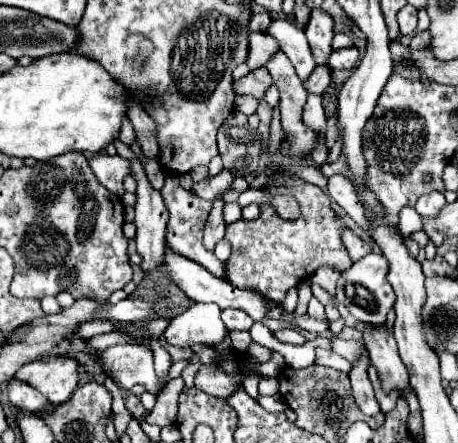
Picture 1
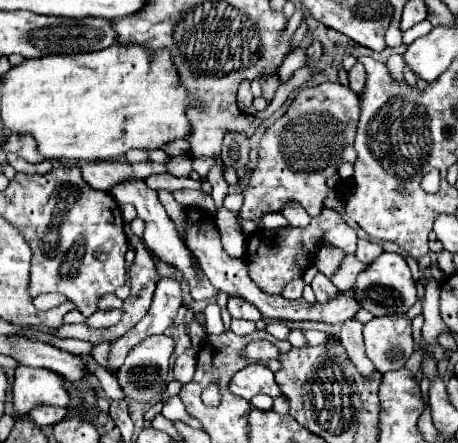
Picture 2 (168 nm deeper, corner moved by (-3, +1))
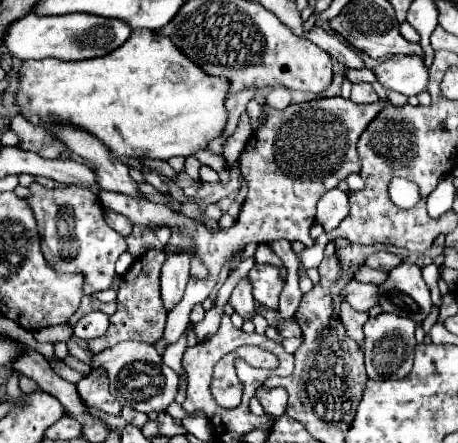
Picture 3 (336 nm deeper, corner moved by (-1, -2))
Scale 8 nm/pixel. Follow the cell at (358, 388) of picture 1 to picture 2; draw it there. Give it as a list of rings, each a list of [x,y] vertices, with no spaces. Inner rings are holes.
[[[346,320],[342,324],[342,332],[340,332],[340,344],[344,346],[348,360],[352,360],[352,364],[356,366],[356,370],[360,372],[360,376],[368,378],[372,376],[372,372],[376,372],[374,364],[368,360],[366,352],[364,352],[364,338],[362,338],[362,322],[356,320]]]

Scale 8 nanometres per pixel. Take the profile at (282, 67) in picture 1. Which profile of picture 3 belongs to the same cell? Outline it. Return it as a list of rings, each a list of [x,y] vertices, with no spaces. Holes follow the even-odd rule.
[[[342,97],[290,105],[284,111],[264,105],[266,121],[250,137],[238,159],[240,171],[248,181],[248,197],[236,225],[230,229],[220,229],[218,233],[210,233],[206,225],[196,225],[166,205],[156,205],[148,199],[130,199],[130,195],[118,195],[112,191],[100,191],[98,197],[102,207],[126,215],[132,223],[144,223],[154,229],[168,225],[192,235],[196,239],[192,253],[210,269],[210,277],[204,281],[190,277],[184,299],[168,313],[168,323],[164,329],[166,343],[172,345],[180,339],[190,323],[188,317],[192,307],[202,303],[212,293],[222,265],[226,265],[240,247],[250,241],[272,243],[276,239],[286,239],[290,243],[300,241],[306,247],[314,243],[310,239],[310,227],[314,225],[316,217],[316,203],[326,191],[338,187],[338,183],[350,173],[360,171],[356,141],[368,127],[370,119],[382,111],[382,107],[386,107],[382,101],[372,105],[356,105],[354,101],[346,101]]]

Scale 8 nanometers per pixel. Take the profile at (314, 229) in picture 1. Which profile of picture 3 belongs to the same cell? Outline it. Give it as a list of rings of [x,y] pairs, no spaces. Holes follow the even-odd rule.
[[[254,265],[248,277],[254,285],[254,299],[264,307],[278,309],[278,295],[284,287],[278,269],[272,265]]]

